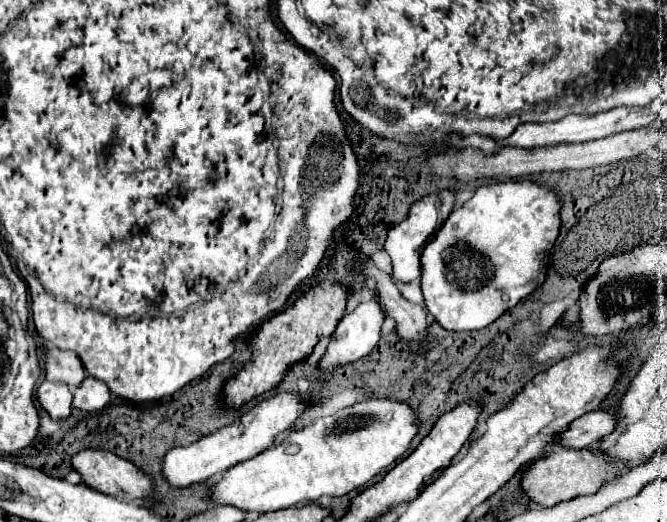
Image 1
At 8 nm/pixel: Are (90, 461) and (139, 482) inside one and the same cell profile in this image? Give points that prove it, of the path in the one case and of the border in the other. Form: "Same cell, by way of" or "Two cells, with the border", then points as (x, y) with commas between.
Same cell, by way of (100, 459)

